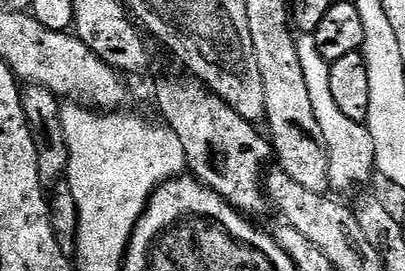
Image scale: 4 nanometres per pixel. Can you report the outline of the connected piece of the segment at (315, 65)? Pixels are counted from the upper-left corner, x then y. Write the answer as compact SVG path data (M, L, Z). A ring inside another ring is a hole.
M299 35L296 47L298 48L298 60L302 65L302 73L306 77L306 88L309 89L310 100L313 102L315 120L321 125L322 136L326 139L327 155L330 156L329 185L334 190L344 190L352 184L362 184L368 181L376 170L376 153L374 152L374 140L370 136L367 125L350 120L348 116L339 111L338 104L331 95L329 72L331 63L322 59L322 54L318 52L315 35Z

